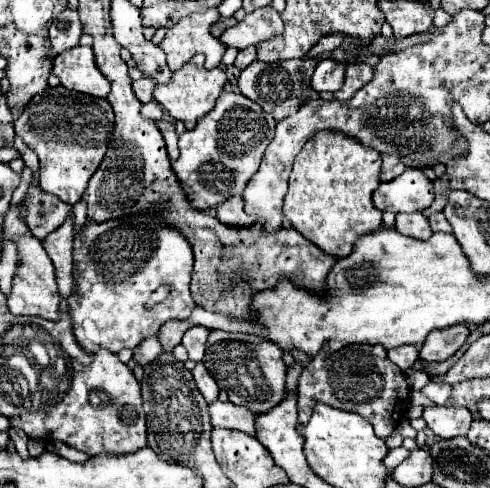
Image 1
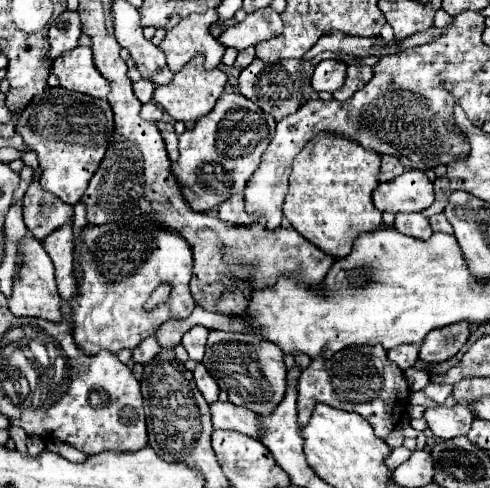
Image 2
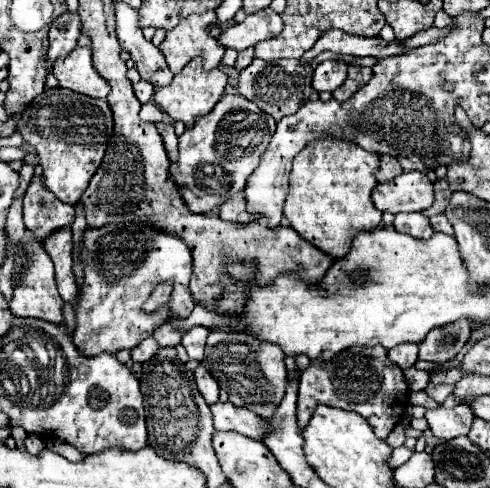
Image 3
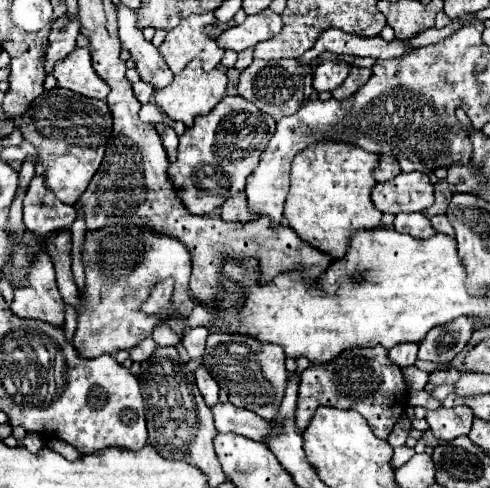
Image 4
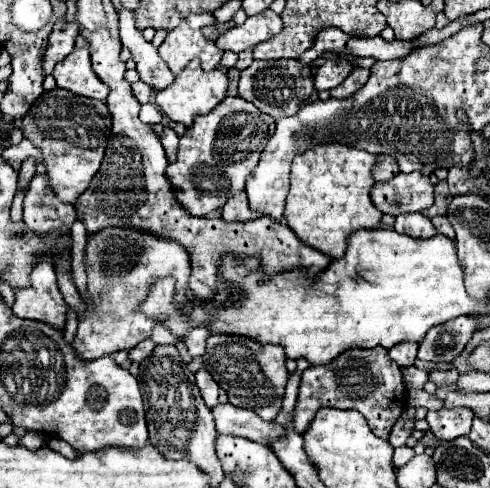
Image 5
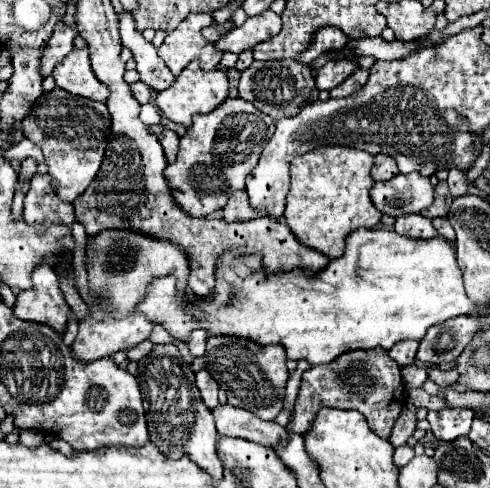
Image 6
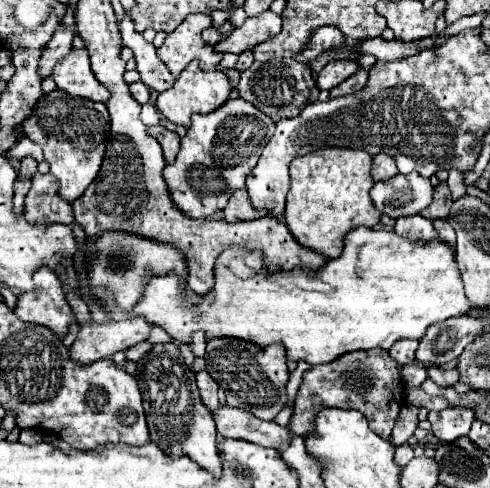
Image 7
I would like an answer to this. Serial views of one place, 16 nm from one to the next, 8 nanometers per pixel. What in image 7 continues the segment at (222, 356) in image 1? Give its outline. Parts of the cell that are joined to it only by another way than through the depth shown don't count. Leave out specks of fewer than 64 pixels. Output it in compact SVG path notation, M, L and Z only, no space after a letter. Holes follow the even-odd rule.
M212 338L206 346L206 370L220 382L218 386L226 392L226 404L242 408L258 416L260 420L274 420L286 402L286 352L282 344L270 344L260 348L248 340L236 338Z

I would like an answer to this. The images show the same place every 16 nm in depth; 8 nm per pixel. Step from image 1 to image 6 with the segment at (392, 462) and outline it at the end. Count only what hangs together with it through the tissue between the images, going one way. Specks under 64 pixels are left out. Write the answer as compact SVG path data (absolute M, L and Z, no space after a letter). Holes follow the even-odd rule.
M408 445L395 448L393 461L398 467L405 466L415 456L414 449Z

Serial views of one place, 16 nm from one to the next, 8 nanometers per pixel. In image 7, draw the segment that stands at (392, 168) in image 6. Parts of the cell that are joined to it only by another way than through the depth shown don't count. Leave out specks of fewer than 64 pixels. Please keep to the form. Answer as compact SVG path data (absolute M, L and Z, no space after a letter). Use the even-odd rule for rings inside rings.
M378 154L374 156L374 164L372 164L372 178L378 182L378 180L388 180L392 176L398 174L398 168L396 168L396 162L392 156L386 156L386 154Z

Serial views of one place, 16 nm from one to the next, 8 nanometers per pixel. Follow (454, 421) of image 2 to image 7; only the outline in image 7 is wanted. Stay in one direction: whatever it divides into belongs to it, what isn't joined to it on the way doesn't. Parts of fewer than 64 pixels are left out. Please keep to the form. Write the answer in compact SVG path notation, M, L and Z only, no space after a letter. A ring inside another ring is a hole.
M446 408L440 412L430 412L428 420L438 440L454 442L456 438L466 436L470 432L474 412L470 408Z

